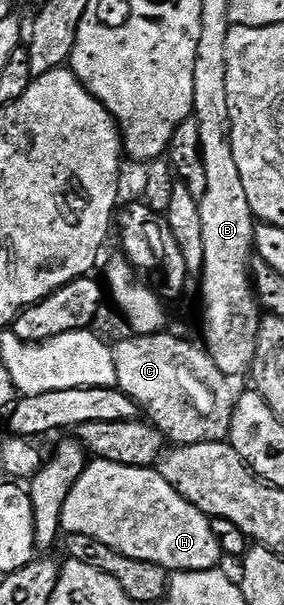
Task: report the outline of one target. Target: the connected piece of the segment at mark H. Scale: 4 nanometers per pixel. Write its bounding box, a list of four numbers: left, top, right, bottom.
[61,459,224,572]

